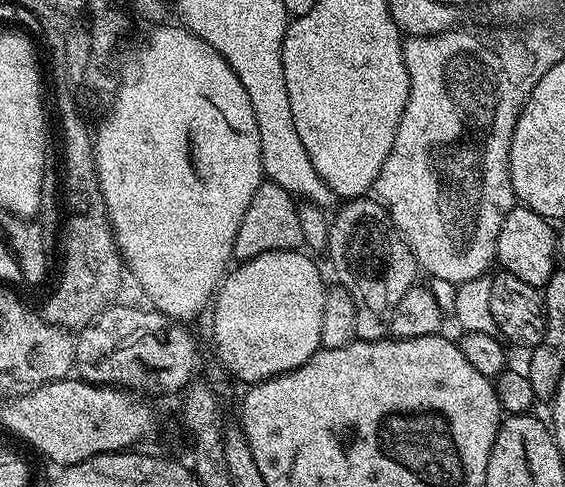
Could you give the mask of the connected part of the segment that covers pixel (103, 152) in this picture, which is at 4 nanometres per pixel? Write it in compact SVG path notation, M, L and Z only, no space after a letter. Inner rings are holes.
M175 23L172 28L160 30L156 34L148 29L144 39L140 50L133 55L132 62L125 67L124 74L120 77L120 90L116 93L116 102L113 103L108 118L103 118L99 122L103 128L99 139L101 181L105 193L102 205L110 224L116 224L121 245L131 260L132 268L136 269L145 284L153 288L153 297L159 302L155 312L163 313L174 321L192 323L204 308L204 312L209 308L218 286L229 272L228 261L233 260L232 248L234 239L238 235L238 227L242 227L242 219L250 207L250 199L254 199L254 191L258 191L260 182L265 180L262 143L246 87L242 87L238 75L217 49L210 47L210 43L206 43L197 33L191 33L180 23ZM142 69L148 69L148 80L144 82L142 82Z

